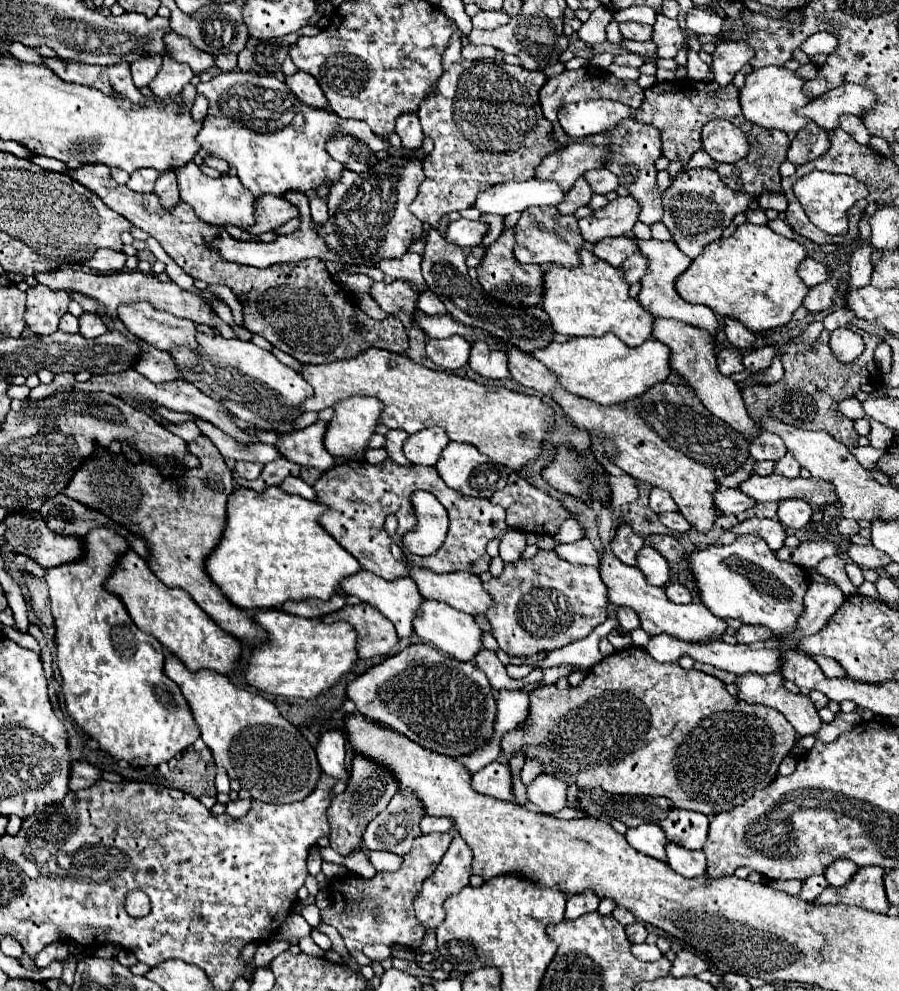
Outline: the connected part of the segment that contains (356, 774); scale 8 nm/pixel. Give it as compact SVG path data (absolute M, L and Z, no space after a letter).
M360 755L352 761L352 775L346 791L332 799L332 805L328 807L328 823L330 823L330 847L340 855L350 855L360 847L362 831L366 829L366 823L374 819L380 811L386 809L388 801L398 791L394 779L390 779L388 771L382 771L376 763L370 763L368 759L362 759Z

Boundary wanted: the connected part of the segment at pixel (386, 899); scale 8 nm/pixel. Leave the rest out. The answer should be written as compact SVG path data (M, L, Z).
M430 833L414 839L410 853L404 855L404 863L394 873L376 873L374 879L334 879L330 883L330 905L322 909L322 923L332 925L344 939L344 945L352 959L360 961L360 951L368 943L406 945L418 949L424 937L424 927L416 921L412 899L420 891L426 877L434 873L444 853L448 851L452 837L448 833Z

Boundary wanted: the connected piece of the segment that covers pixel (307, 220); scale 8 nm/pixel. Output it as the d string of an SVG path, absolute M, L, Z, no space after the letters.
M287 192L284 195L284 198L288 199L288 201L296 205L298 209L302 211L302 217L300 217L300 219L302 219L302 227L300 227L298 231L294 231L294 233L290 233L290 235L280 235L274 243L246 243L246 241L234 239L228 231L222 229L222 233L218 235L218 239L208 241L204 247L210 249L210 251L214 251L214 253L218 253L222 259L228 259L228 261L234 261L234 263L242 263L242 265L252 265L252 267L270 267L270 265L274 265L274 263L282 263L282 261L298 261L298 259L308 259L308 257L320 257L320 259L328 259L328 261L338 261L338 263L342 263L342 261L338 259L338 255L334 255L334 251L330 251L330 249L326 247L326 243L322 243L322 239L318 239L318 235L314 235L314 231L312 231L308 197L300 192Z

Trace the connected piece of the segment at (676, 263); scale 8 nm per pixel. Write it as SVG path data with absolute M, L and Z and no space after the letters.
M650 239L650 241L638 241L636 243L640 245L640 251L650 259L650 267L648 267L648 273L642 277L642 291L638 293L638 301L642 303L644 309L648 309L654 317L664 317L664 319L678 319L682 323L688 323L688 325L694 325L698 329L704 329L710 333L710 337L716 337L718 333L718 319L716 319L716 313L710 309L710 307L704 307L704 305L692 305L688 301L684 301L678 291L676 291L676 279L692 265L692 259L688 255L684 255L674 243L662 243L662 241L656 241L656 239Z

